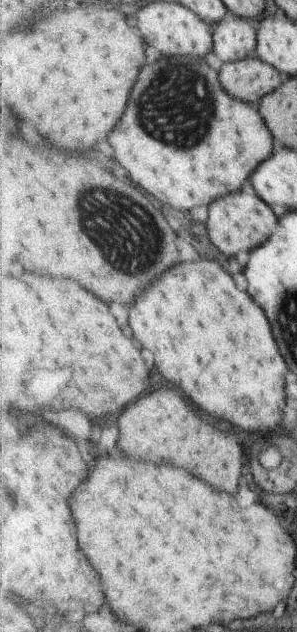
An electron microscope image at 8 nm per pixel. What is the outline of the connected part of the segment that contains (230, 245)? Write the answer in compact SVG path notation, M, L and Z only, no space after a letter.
M236 193L228 195L226 199L217 201L210 207L207 229L211 241L229 257L240 255L246 250L252 253L260 246L264 246L276 233L280 223L280 217L274 208L270 207L266 200L260 199L257 193Z

